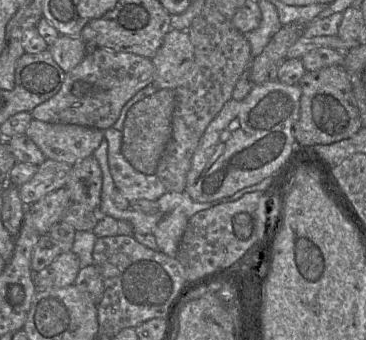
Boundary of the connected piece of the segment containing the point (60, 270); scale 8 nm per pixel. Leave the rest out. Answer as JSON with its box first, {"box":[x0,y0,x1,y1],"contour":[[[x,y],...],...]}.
{"box":[34,250,81,290],"contour":[[[71,250],[62,252],[47,267],[34,273],[37,290],[61,288],[75,283],[81,269],[78,256]]]}

